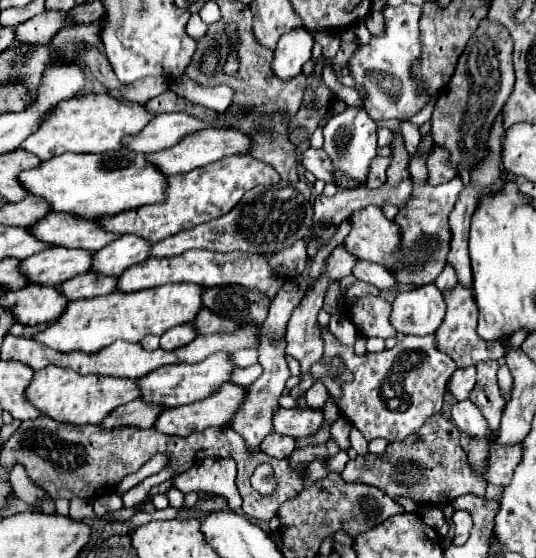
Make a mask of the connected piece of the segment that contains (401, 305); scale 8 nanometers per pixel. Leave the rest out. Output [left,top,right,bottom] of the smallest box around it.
[391,284,445,334]

